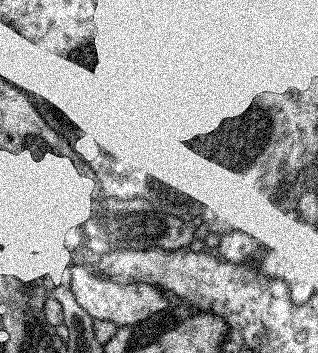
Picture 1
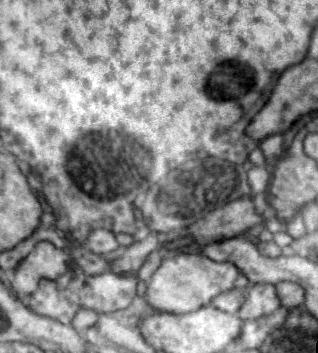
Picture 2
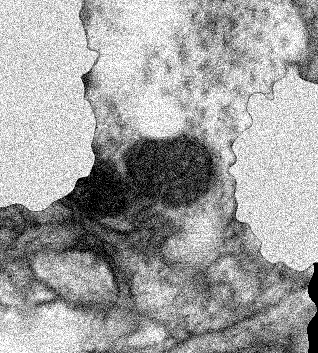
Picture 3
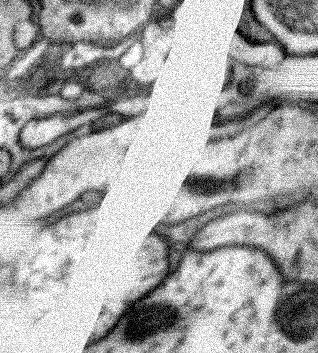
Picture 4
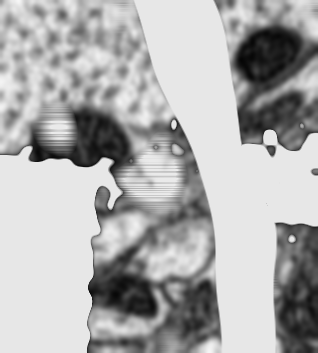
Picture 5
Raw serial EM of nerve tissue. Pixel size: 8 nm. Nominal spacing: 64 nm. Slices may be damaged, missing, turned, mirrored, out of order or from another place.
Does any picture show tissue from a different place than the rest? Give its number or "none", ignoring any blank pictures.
4

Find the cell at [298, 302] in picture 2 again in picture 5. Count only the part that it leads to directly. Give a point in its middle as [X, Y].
[285, 265]

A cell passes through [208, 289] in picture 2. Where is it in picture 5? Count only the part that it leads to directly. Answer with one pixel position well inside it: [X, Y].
[183, 249]

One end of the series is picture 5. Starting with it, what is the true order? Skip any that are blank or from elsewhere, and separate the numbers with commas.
5, 1, 3, 2

